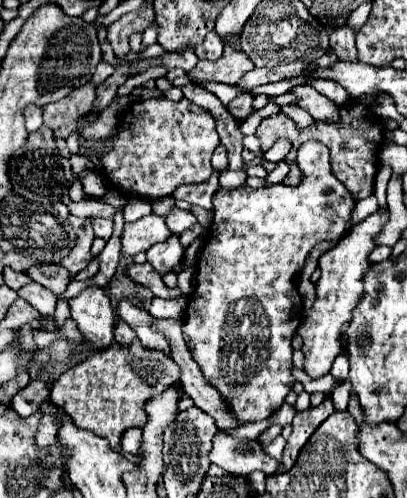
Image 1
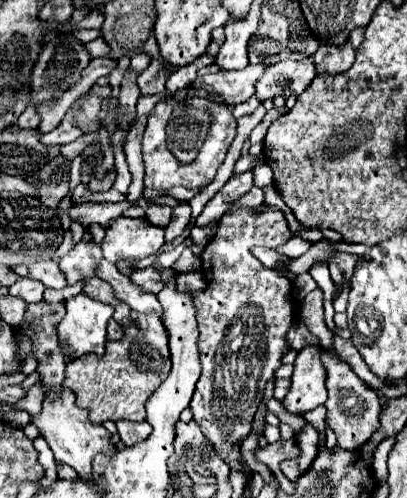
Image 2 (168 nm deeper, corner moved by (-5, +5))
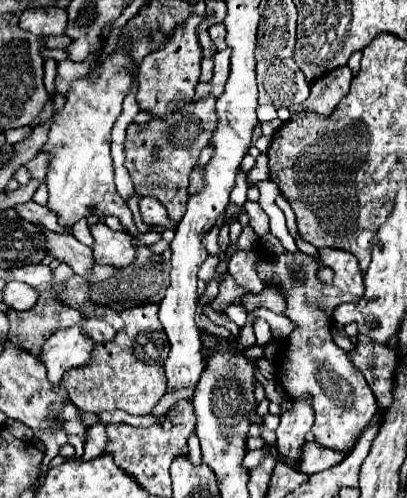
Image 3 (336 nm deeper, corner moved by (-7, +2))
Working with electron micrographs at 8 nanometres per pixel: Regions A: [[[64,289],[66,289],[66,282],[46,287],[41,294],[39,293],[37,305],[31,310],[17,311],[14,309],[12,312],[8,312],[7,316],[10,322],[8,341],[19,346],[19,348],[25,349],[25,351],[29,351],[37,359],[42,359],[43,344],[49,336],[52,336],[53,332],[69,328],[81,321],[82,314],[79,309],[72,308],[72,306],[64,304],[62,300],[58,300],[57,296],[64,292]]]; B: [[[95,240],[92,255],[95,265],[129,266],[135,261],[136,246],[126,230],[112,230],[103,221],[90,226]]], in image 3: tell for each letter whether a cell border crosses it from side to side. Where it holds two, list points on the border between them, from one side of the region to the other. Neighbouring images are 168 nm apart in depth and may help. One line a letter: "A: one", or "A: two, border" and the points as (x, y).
A: one
B: one

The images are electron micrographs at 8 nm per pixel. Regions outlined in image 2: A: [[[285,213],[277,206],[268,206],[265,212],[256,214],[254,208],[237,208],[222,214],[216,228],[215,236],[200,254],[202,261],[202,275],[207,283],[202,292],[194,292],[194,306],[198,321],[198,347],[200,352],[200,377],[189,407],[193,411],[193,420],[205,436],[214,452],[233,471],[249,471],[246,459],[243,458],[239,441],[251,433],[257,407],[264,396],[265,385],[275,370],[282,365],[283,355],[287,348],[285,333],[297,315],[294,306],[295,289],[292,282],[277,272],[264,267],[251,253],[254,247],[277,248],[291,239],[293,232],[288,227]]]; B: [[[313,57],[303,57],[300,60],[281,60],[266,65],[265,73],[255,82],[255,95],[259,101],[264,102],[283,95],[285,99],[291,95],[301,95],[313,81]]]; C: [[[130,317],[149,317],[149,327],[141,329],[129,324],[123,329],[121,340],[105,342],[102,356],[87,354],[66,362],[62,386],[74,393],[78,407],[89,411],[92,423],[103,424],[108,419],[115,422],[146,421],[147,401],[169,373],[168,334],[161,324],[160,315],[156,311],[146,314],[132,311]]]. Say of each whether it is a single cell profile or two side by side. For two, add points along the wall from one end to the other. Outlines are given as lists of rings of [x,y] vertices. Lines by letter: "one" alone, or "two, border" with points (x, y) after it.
A: one
B: one
C: one

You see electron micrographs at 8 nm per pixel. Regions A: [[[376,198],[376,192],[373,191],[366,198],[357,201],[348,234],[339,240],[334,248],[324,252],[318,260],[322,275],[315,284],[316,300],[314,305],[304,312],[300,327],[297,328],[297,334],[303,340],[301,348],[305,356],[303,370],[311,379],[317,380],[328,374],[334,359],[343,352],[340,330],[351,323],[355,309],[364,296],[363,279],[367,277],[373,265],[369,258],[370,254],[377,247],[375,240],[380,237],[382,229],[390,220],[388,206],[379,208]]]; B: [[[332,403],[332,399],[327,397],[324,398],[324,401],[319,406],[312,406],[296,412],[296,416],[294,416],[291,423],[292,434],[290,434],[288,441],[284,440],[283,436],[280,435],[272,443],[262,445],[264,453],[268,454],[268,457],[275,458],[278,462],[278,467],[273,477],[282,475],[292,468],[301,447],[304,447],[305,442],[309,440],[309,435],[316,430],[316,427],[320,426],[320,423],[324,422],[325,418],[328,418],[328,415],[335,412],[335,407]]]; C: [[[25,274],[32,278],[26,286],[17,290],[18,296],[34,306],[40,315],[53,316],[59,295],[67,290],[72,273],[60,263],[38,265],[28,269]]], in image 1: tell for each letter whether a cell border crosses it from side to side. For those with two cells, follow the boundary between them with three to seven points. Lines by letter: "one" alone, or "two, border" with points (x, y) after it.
A: two, border (378, 208), (364, 217), (351, 226)
B: two, border (287, 441), (282, 450), (282, 466), (285, 470)
C: two, border (32, 281), (40, 283), (57, 296)

